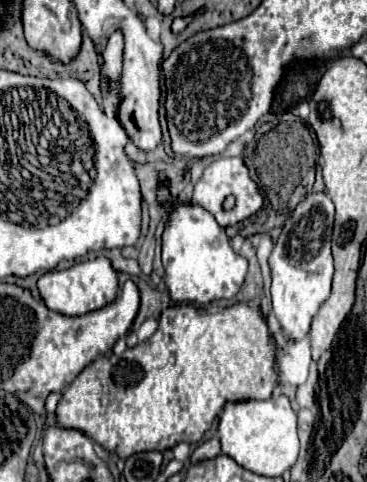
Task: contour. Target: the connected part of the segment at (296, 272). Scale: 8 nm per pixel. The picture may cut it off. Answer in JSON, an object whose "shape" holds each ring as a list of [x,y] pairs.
{"shape":[[[309,194],[285,222],[281,236],[269,258],[271,266],[271,304],[273,314],[281,324],[281,332],[287,342],[299,342],[307,336],[313,316],[331,292],[333,256],[331,256],[331,232],[333,232],[335,208],[331,198],[321,194]]]}

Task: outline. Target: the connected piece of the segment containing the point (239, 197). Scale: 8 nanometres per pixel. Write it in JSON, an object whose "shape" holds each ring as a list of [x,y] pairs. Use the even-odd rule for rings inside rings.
{"shape":[[[233,156],[233,158],[213,160],[209,166],[205,166],[203,176],[195,184],[195,192],[193,192],[191,204],[197,204],[197,206],[209,210],[215,216],[215,220],[219,222],[219,226],[227,228],[227,226],[233,226],[233,224],[245,220],[247,218],[247,212],[249,212],[249,216],[255,214],[263,206],[263,194],[259,192],[257,182],[253,182],[251,174],[249,174],[249,166],[245,164],[243,156]],[[229,194],[233,194],[237,202],[235,202],[235,208],[233,210],[225,212],[221,208],[221,204],[223,204],[225,196],[229,196]]]}

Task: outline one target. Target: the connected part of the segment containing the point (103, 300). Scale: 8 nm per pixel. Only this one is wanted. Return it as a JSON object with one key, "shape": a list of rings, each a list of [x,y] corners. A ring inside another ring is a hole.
{"shape":[[[97,256],[95,260],[75,264],[67,270],[47,272],[39,278],[37,286],[39,286],[41,298],[47,304],[47,308],[61,312],[65,316],[81,316],[81,314],[99,310],[99,308],[107,306],[109,302],[113,302],[117,298],[117,290],[119,290],[117,274],[105,256]]]}

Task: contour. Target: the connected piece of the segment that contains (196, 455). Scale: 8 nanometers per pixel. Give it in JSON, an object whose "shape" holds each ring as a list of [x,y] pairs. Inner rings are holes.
{"shape":[[[213,436],[213,438],[209,438],[207,442],[203,442],[201,446],[195,448],[195,452],[191,454],[191,462],[201,462],[201,460],[207,460],[207,458],[215,458],[219,454],[221,454],[219,438]]]}

